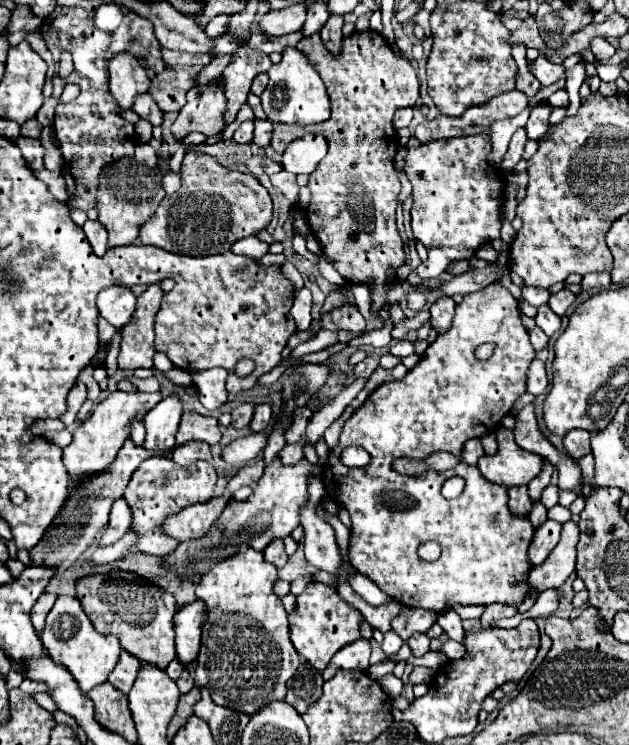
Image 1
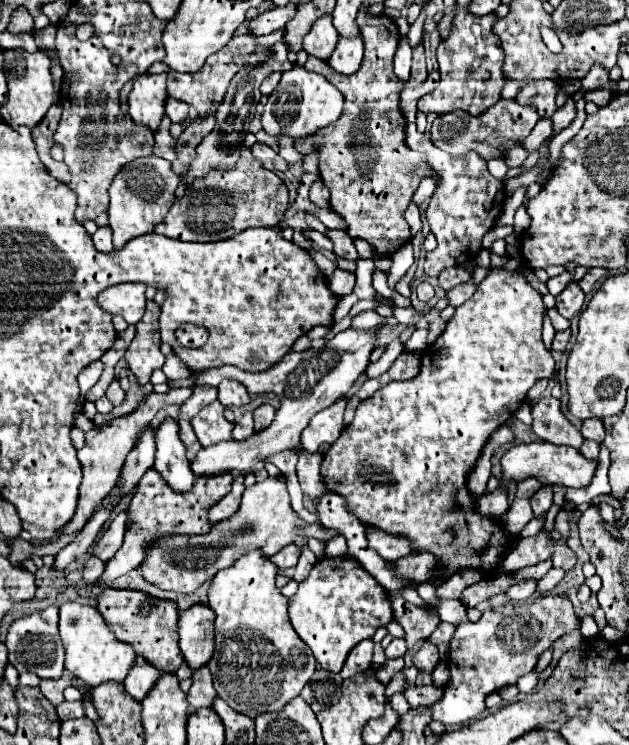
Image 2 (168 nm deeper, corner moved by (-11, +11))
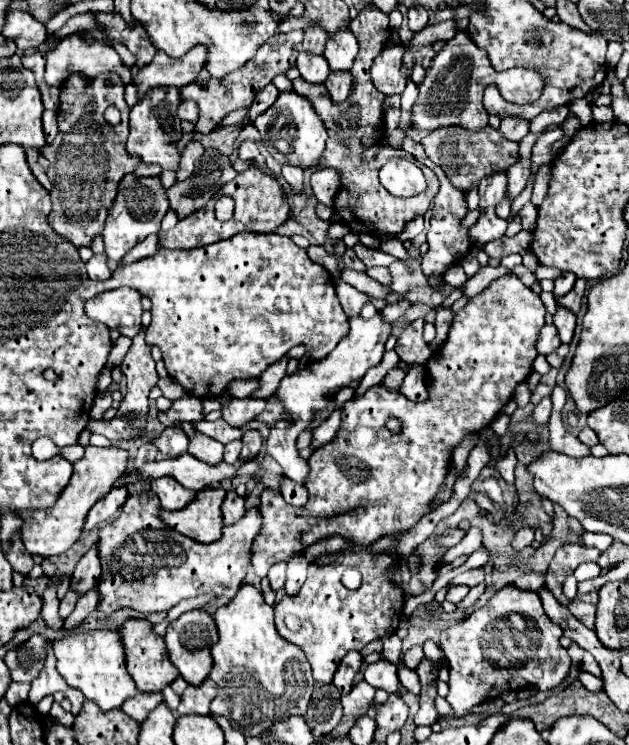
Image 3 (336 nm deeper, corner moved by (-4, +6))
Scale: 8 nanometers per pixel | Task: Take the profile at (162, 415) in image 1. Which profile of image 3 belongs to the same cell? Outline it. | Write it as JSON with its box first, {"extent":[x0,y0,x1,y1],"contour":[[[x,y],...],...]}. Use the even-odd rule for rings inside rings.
{"extent":[152,477,196,511],"contour":[[[162,477],[160,481],[152,481],[152,491],[158,495],[162,509],[166,509],[166,511],[184,509],[196,497],[196,491],[184,489],[178,481],[172,481],[170,477]]]}

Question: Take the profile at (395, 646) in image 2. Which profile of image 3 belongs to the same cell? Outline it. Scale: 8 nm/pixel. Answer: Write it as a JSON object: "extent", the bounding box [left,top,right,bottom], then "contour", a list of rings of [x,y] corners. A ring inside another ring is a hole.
{"extent":[364,661,398,693],"contour":[[[376,661],[366,667],[364,679],[376,687],[384,689],[386,693],[396,693],[398,691],[398,675],[396,675],[396,665],[388,661]]]}

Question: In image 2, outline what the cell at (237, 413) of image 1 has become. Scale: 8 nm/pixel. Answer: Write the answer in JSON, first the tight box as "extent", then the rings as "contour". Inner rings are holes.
{"extent":[233,412,255,440],"contour":[[[245,412],[243,414],[243,418],[235,424],[235,428],[233,428],[233,438],[235,440],[245,440],[251,432],[255,432],[253,430],[253,414],[251,412]]]}

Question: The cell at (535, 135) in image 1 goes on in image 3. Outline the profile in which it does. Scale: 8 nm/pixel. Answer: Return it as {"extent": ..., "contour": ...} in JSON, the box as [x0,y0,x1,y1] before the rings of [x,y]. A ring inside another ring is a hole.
{"extent":[506,159,530,201],"contour":[[[530,159],[526,161],[518,161],[516,165],[512,165],[512,169],[508,169],[508,189],[506,189],[506,197],[510,201],[514,201],[520,191],[526,187],[528,177],[530,177]]]}

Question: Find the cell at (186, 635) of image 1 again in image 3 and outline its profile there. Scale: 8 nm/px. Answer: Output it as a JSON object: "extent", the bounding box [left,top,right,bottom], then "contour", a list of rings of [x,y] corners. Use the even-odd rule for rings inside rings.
{"extent":[166,611,218,685],"contour":[[[188,611],[184,615],[180,615],[166,631],[166,647],[168,647],[168,655],[170,661],[176,665],[176,669],[180,671],[180,675],[190,683],[190,685],[202,685],[204,679],[208,677],[210,669],[212,669],[212,655],[210,649],[218,639],[218,631],[216,631],[216,623],[214,617],[208,611]]]}

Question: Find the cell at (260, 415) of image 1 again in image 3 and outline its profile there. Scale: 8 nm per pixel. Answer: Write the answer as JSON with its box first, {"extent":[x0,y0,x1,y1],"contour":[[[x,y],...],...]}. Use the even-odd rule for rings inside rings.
{"extent":[240,431,262,461],"contour":[[[246,431],[244,437],[242,437],[242,443],[244,443],[244,447],[242,447],[240,459],[242,459],[242,461],[252,461],[252,459],[256,459],[256,455],[258,455],[258,451],[260,451],[260,447],[262,447],[262,437],[260,437],[260,433],[258,433],[258,431]]]}

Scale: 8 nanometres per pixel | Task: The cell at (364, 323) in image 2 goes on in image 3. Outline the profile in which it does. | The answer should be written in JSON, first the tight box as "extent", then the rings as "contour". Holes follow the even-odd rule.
{"extent":[380,301,412,323],"contour":[[[402,301],[402,303],[392,303],[392,305],[386,305],[380,313],[382,313],[382,317],[386,319],[386,321],[390,321],[390,323],[396,323],[402,315],[404,315],[404,311],[411,307],[412,303],[409,301]]]}

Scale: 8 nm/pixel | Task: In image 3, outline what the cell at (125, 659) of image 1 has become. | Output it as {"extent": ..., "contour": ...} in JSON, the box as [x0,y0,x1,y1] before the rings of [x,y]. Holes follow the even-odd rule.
{"extent":[122,693,162,723],"contour":[[[138,693],[136,697],[132,697],[132,701],[126,701],[122,705],[122,711],[130,715],[134,721],[142,723],[150,715],[150,711],[154,711],[160,703],[162,703],[162,693]]]}

